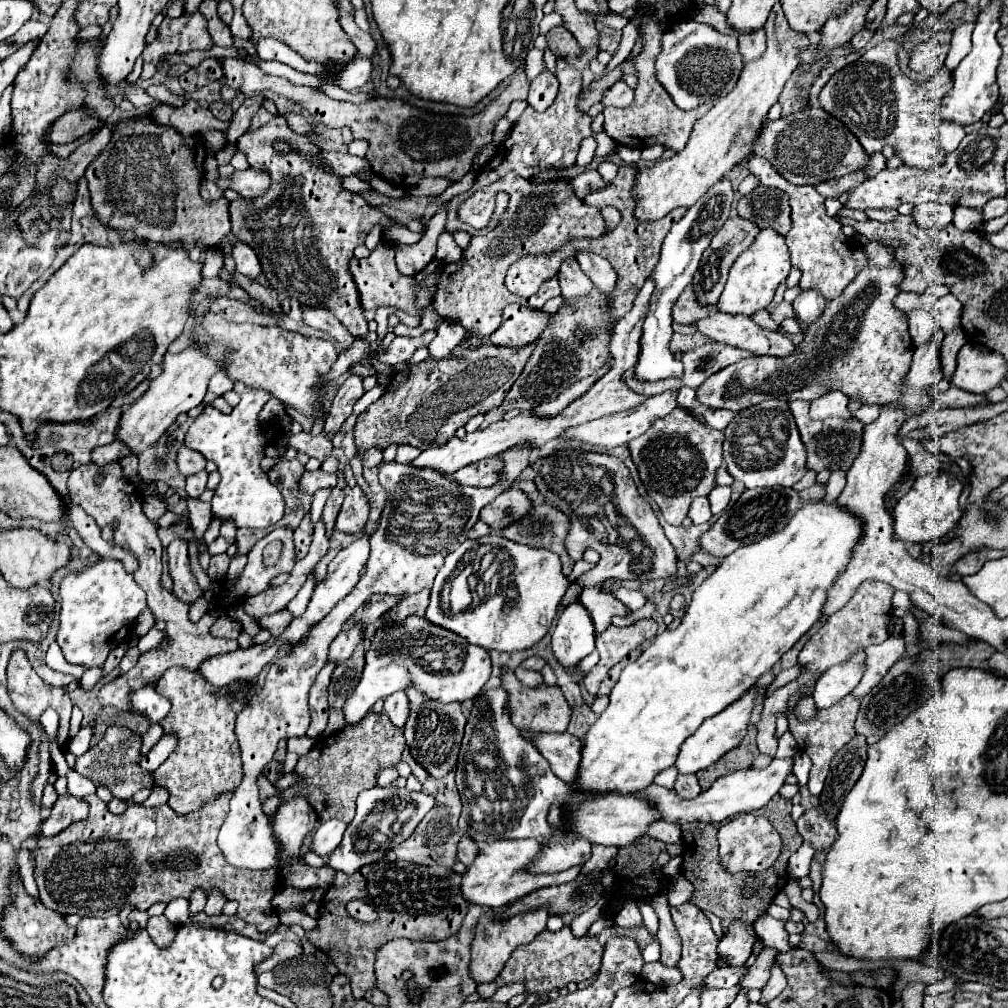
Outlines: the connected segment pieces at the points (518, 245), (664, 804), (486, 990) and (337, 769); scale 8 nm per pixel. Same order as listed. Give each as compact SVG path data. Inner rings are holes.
M509 173L507 175L507 195L511 197L509 199L509 209L505 211L505 219L503 219L503 227L495 227L493 231L489 231L487 235L483 237L473 237L471 239L471 245L467 251L463 251L463 259L457 261L457 263L447 263L443 265L443 273L441 273L441 279L439 279L439 285L437 285L437 293L431 301L431 309L435 309L443 319L451 319L451 321L459 321L463 323L463 327L475 335L475 337L489 337L493 331L497 331L497 327L501 325L501 315L503 315L503 309L509 305L509 303L521 303L521 305L527 305L527 307L533 307L533 309L539 309L543 307L549 299L561 295L559 291L559 281L557 276L549 279L541 285L541 289L531 295L529 299L521 299L513 293L507 291L503 279L505 279L505 273L509 269L509 265L517 259L521 259L523 255L537 255L537 253L547 253L547 251L553 251L557 249L559 245L563 245L565 241L569 241L571 237L601 237L605 233L605 219L601 217L601 211L595 209L595 207L589 207L585 205L571 189L571 185L567 181L547 181L547 183L535 183L535 181L527 181L515 173Z
M773 759L771 765L761 771L759 769L735 771L725 777L719 777L707 791L699 793L695 799L681 799L675 791L669 791L659 785L651 785L651 787L639 791L637 795L645 797L647 801L653 801L659 807L663 819L669 823L677 823L677 825L693 823L693 821L719 823L729 817L735 817L739 813L751 813L751 811L761 809L763 805L767 805L771 801L771 797L779 793L781 785L785 783L785 777L791 773L791 767L793 767L793 759ZM757 771L759 771L759 777L757 777Z
M563 927L557 933L543 931L543 933L537 935L537 939L533 943L529 943L525 947L523 945L517 947L513 951L511 959L507 961L505 969L497 975L497 979L491 981L491 983L477 985L477 993L481 995L481 999L489 999L501 985L507 985L507 983L523 983L527 987L527 993L521 995L521 997L513 997L509 1001L511 1007L517 1007L519 1003L525 1001L525 997L529 993L539 993L539 995L545 997L551 989L563 989L571 981L581 983L581 981L587 981L587 979L595 977L597 971L599 971L601 955L603 955L603 947L597 943L595 937L575 939L569 927Z
M369 711L357 725L347 725L335 735L321 737L311 753L299 757L293 773L299 777L295 787L289 787L281 795L281 803L293 797L305 797L321 821L341 819L351 823L355 815L355 799L361 791L377 785L377 773L381 769L395 767L401 761L405 748L403 729L397 729L385 713Z

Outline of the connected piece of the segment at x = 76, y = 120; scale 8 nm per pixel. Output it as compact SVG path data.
M67 111L53 127L49 127L49 143L71 143L77 137L89 133L97 125L97 119L85 117L83 111Z

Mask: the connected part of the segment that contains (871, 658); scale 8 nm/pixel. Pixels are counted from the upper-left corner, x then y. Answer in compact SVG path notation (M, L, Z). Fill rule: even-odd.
M893 635L889 637L885 643L879 643L879 645L871 645L865 649L867 653L867 667L865 667L865 677L863 681L853 689L853 695L855 697L863 697L869 689L873 689L881 679L883 675L889 671L889 667L903 657L905 653L905 643L903 643L903 637L901 635Z

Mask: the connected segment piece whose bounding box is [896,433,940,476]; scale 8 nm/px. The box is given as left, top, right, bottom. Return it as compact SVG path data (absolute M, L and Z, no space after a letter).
M898 433L896 438L906 449L911 460L911 470L915 476L922 476L928 473L937 474L940 471L940 462L937 457L927 452L917 440L901 438Z

